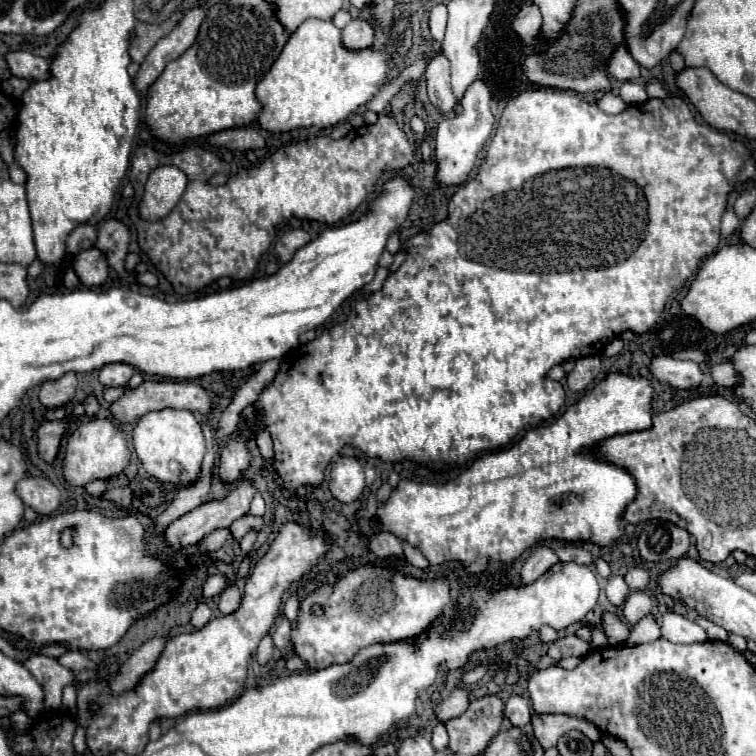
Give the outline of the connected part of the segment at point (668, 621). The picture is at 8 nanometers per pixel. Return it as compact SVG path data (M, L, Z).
M666 613L662 617L662 631L672 643L702 643L708 639L706 631L696 621L678 613Z

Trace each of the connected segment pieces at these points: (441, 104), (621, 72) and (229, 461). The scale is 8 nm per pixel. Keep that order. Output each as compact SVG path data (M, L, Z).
M434 57L424 73L428 83L428 99L440 113L456 109L458 99L450 89L450 63L446 57Z
M618 47L608 63L608 75L618 81L636 81L640 77L640 65L630 57L630 53Z
M232 439L220 453L220 477L222 481L236 481L242 477L242 471L250 467L250 451L246 449L244 439Z

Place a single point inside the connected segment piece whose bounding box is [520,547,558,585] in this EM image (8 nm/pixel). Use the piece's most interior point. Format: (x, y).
(542, 559)

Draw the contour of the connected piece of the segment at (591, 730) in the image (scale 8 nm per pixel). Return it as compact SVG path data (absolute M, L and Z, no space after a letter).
M534 715L532 717L532 727L534 727L534 735L540 741L540 745L544 749L550 749L556 745L556 741L570 729L578 729L582 731L592 743L602 739L602 733L596 729L596 725L592 725L586 719L578 719L578 717L568 717L568 715Z

